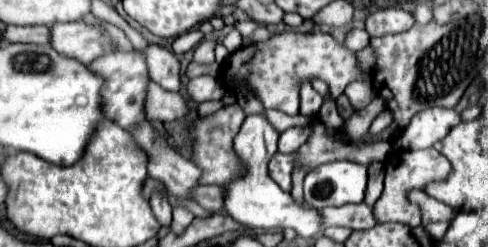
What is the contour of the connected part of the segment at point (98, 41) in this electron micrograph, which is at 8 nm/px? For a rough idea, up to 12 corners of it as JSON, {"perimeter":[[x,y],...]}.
{"perimeter":[[84,22],[50,26],[50,46],[90,64],[112,52],[104,30]]}

